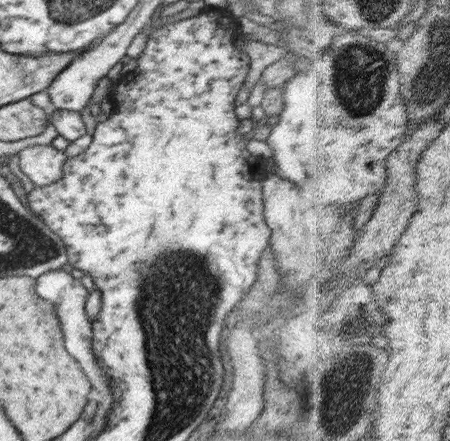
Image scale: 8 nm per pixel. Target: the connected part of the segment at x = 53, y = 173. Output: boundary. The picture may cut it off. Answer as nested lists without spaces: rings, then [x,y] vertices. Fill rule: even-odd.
[[[52,144],[33,145],[20,151],[21,171],[37,187],[55,183],[63,175],[67,160],[64,151],[55,149]]]

